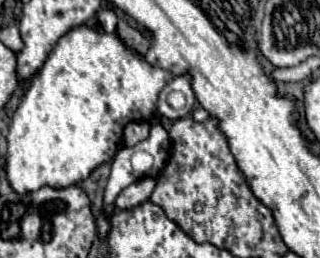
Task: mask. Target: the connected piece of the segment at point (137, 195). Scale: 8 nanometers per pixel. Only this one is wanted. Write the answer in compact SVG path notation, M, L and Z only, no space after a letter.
M150 176L140 178L140 180L136 180L134 184L130 184L128 188L122 190L122 192L118 194L118 198L116 198L114 204L116 204L116 208L120 208L120 210L140 206L142 202L146 202L146 200L152 196L154 188L156 188L156 180L154 180L154 178L150 178Z

